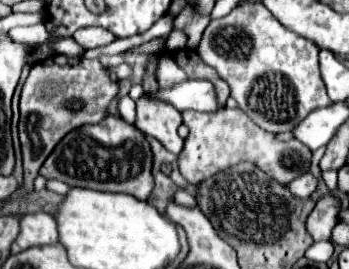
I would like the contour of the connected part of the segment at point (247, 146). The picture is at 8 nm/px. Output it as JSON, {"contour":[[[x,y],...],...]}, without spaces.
{"contour":[[[222,108],[220,114],[204,114],[196,110],[184,110],[182,122],[188,126],[188,138],[184,140],[184,148],[178,156],[178,168],[190,184],[200,184],[204,178],[236,166],[240,162],[256,162],[260,170],[264,170],[276,182],[290,184],[294,178],[302,176],[310,168],[312,152],[296,140],[278,142],[272,132],[260,130],[240,108]]]}

